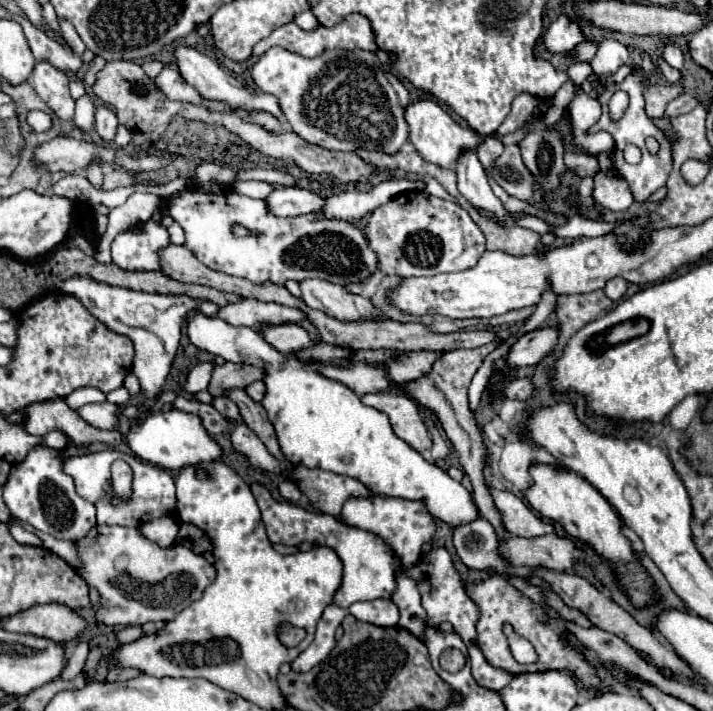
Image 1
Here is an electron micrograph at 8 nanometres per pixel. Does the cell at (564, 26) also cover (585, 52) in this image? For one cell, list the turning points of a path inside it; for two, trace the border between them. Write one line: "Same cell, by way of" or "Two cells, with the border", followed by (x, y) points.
Two cells, with the border (570, 56), (571, 52), (578, 45), (581, 45), (583, 42), (586, 42), (587, 40)

